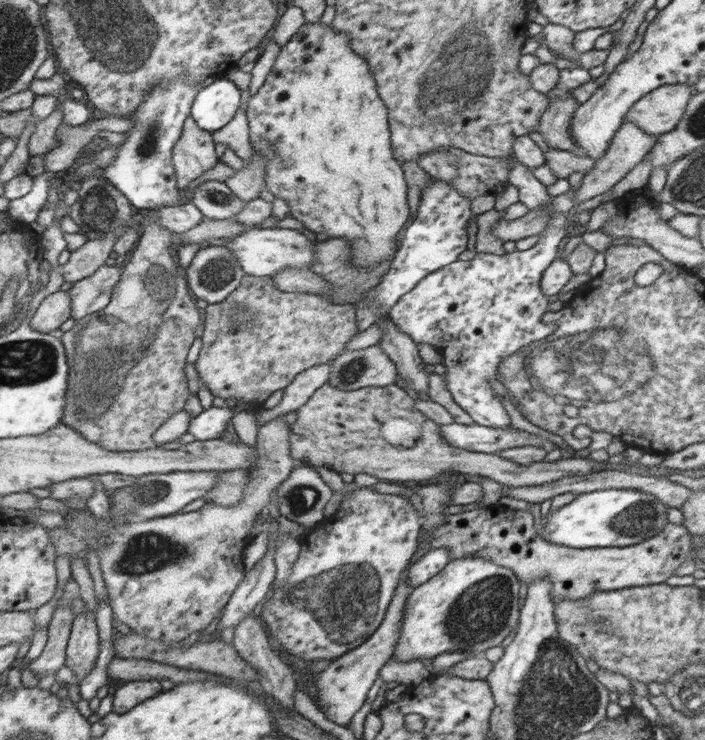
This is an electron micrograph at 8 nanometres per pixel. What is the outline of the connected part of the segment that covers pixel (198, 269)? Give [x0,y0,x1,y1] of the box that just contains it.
[185,246,247,311]

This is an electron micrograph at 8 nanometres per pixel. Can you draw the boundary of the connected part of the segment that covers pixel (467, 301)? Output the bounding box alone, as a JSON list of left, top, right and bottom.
[388,213,566,429]

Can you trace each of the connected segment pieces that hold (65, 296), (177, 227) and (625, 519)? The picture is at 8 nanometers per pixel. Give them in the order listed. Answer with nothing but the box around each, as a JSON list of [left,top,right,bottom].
[[30,291,72,333],[158,199,204,235],[540,487,670,549]]

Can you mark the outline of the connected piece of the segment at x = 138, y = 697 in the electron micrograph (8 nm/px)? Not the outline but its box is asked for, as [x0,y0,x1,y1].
[113,679,163,714]

